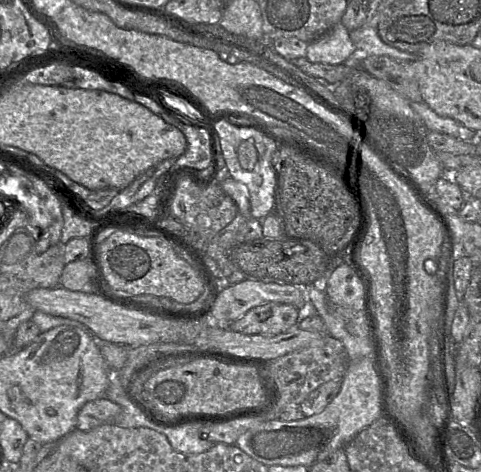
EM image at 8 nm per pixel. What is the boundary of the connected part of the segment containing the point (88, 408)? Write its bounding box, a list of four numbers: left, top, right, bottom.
[76,398,120,431]

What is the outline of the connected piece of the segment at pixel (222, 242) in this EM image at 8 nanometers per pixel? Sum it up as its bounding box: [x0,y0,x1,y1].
[206,213,262,284]

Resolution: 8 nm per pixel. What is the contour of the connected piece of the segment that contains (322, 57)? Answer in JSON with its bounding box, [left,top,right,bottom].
[306,22,353,65]

